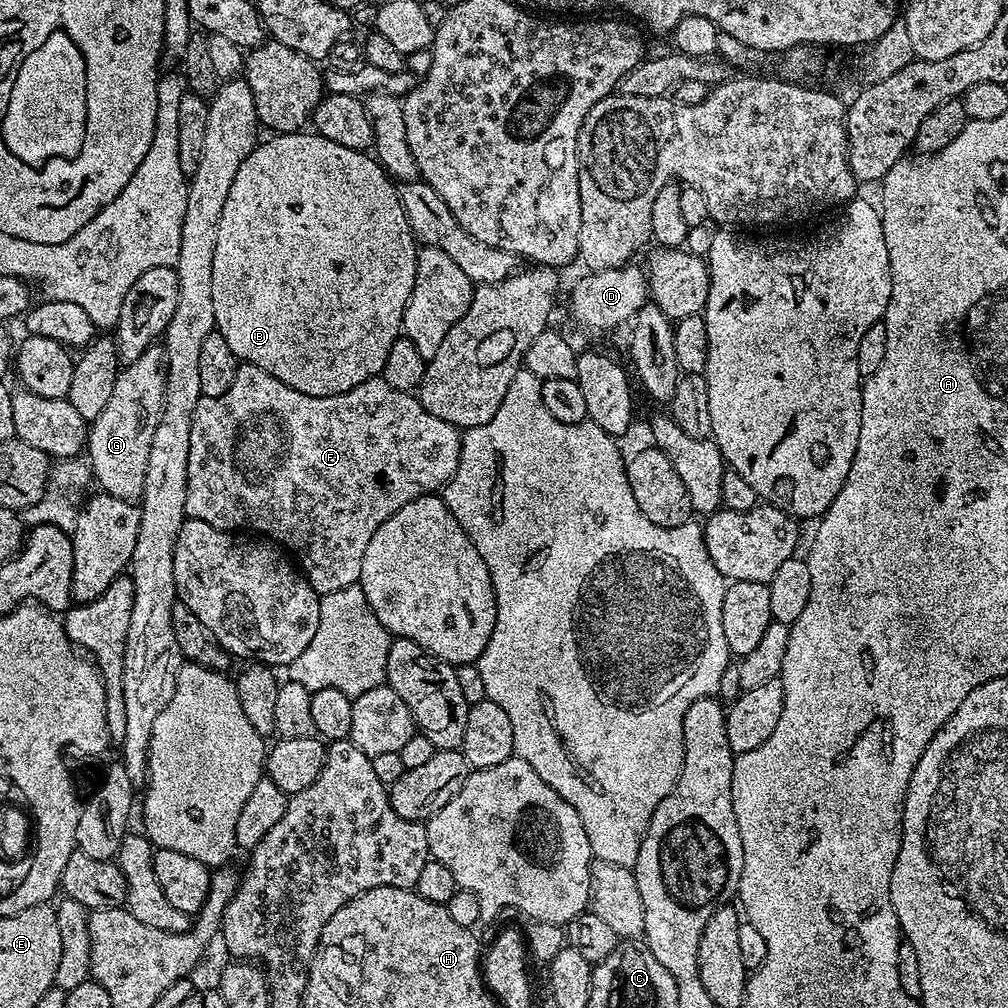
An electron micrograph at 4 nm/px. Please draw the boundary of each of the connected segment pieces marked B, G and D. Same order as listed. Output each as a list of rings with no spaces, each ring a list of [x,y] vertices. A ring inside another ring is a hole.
[[[312,130],[281,132],[269,137],[265,144],[264,141],[257,143],[256,149],[244,159],[242,166],[238,166],[238,174],[234,174],[234,183],[230,185],[230,194],[226,197],[226,206],[222,206],[222,218],[218,222],[218,242],[214,246],[212,279],[215,331],[226,338],[237,360],[274,374],[274,378],[286,382],[286,386],[294,390],[302,390],[302,394],[342,394],[383,373],[386,354],[390,354],[390,346],[394,346],[401,335],[406,302],[410,298],[410,290],[414,290],[418,241],[410,230],[406,210],[402,210],[397,185],[384,171],[380,161],[367,151],[359,152],[338,146],[338,142],[330,142],[330,138],[318,136]]]
[[[159,347],[148,348],[138,362],[126,364],[116,374],[114,394],[102,414],[91,421],[88,429],[86,459],[92,465],[95,483],[114,498],[139,501],[146,486],[146,466],[156,427],[164,413],[166,364]]]
[[[629,263],[622,268],[602,268],[591,274],[584,274],[572,288],[568,296],[568,312],[584,328],[594,328],[606,332],[619,324],[627,325],[635,317],[643,304],[649,303],[648,277],[645,269]]]

